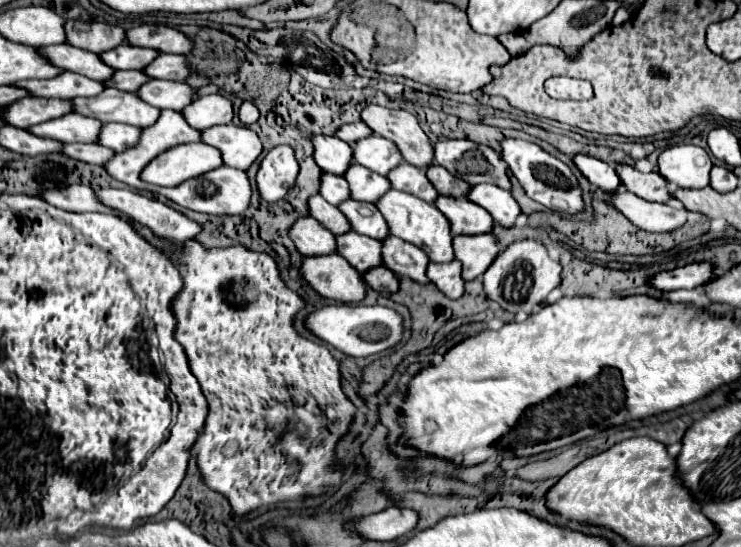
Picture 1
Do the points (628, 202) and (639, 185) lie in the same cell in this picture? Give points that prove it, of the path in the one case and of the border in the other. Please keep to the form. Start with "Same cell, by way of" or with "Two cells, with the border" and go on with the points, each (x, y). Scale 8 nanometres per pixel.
Two cells, with the border (622, 186), (624, 186), (628, 191), (634, 193), (634, 195), (638, 195), (638, 197), (641, 197), (646, 201), (667, 203)

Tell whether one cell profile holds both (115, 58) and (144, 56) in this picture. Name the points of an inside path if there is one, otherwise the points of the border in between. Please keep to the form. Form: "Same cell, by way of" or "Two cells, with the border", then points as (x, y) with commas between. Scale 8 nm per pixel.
Same cell, by way of (114, 63)

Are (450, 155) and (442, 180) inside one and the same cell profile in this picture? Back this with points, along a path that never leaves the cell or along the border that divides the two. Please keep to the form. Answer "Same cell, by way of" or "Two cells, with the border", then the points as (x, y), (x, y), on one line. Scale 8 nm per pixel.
Two cells, with the border (433, 164), (441, 165), (452, 175), (458, 176), (471, 186)

